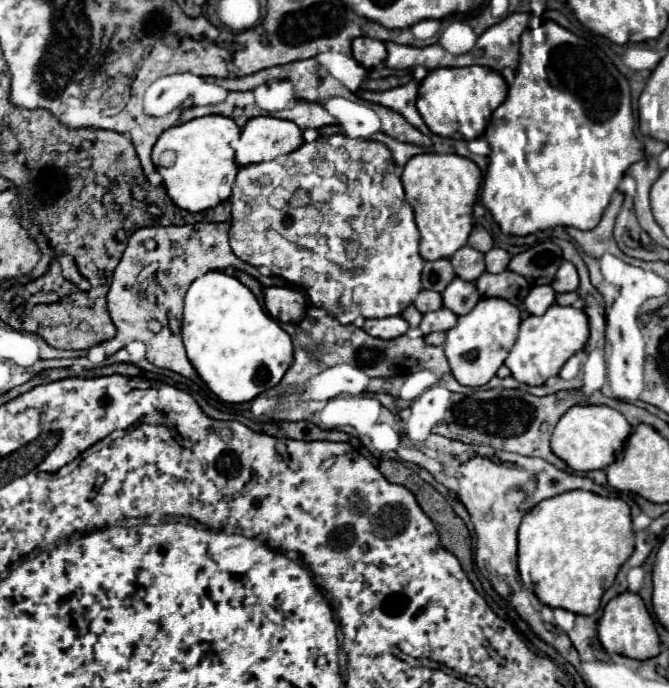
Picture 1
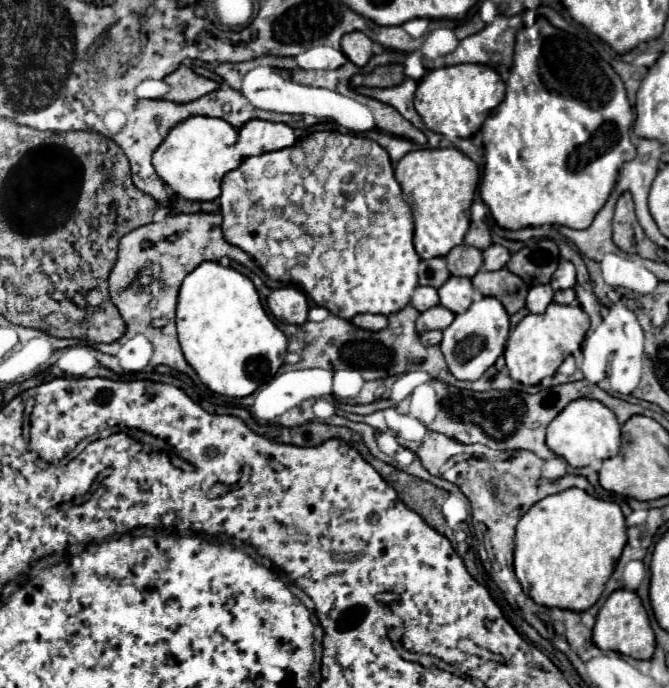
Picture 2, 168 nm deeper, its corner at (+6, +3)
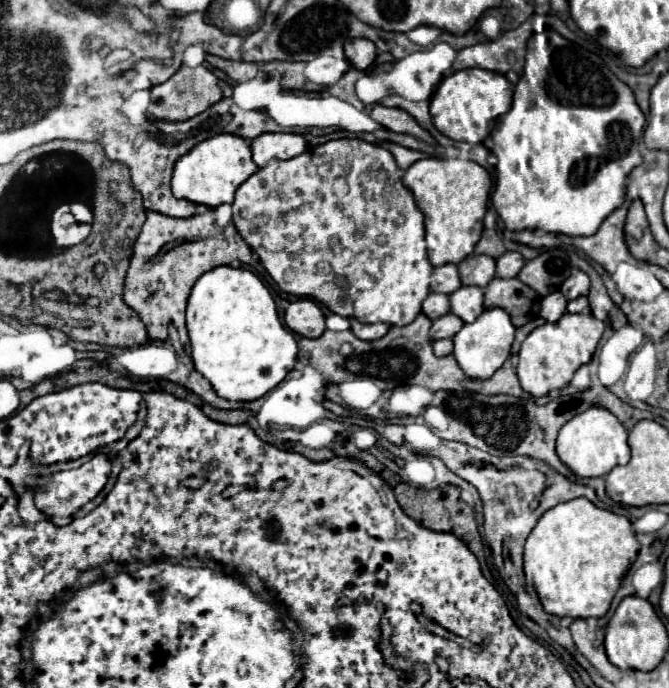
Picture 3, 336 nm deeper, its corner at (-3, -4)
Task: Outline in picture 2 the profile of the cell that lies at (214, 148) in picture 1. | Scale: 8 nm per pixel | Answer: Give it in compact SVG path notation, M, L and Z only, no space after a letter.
M192 116L170 130L152 156L152 164L166 186L184 200L210 202L220 196L220 182L226 172L238 168L245 158L236 150L238 130L222 118Z

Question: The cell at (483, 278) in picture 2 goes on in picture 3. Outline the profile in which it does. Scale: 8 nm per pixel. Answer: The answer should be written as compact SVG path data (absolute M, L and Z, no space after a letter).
M495 277L485 287L485 309L501 307L511 315L515 327L525 325L539 313L541 297L519 279Z

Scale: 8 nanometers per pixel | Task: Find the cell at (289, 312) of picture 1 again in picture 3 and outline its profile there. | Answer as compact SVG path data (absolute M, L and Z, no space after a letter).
M297 299L285 309L285 323L291 331L315 339L325 331L325 317L311 299Z

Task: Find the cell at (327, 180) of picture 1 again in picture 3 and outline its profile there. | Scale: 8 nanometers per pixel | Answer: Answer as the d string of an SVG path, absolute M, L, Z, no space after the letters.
M337 139L327 141L319 147L307 149L305 153L281 161L271 159L265 167L261 167L255 175L251 175L245 183L241 183L235 191L233 201L233 225L245 239L245 243L259 255L263 267L269 271L269 275L275 279L275 283L281 287L281 291L297 295L297 297L309 297L313 301L319 301L327 305L333 313L357 319L361 323L387 323L387 325L407 325L421 313L421 303L429 295L429 277L433 271L433 265L427 259L427 245L425 245L425 229L423 229L423 213L417 209L411 191L401 183L403 171L395 163L393 155L373 143L361 141L361 139Z

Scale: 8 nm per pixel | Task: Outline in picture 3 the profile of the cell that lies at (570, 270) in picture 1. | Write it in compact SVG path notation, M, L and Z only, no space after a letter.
M573 271L573 275L569 279L565 279L565 283L561 285L561 293L571 301L577 299L581 295L587 295L589 291L589 277L583 271Z

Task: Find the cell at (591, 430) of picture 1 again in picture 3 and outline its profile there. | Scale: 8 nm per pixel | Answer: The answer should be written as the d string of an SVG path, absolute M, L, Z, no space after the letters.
M589 407L561 427L557 437L557 455L577 477L603 477L615 465L627 465L631 457L625 427L603 407Z

